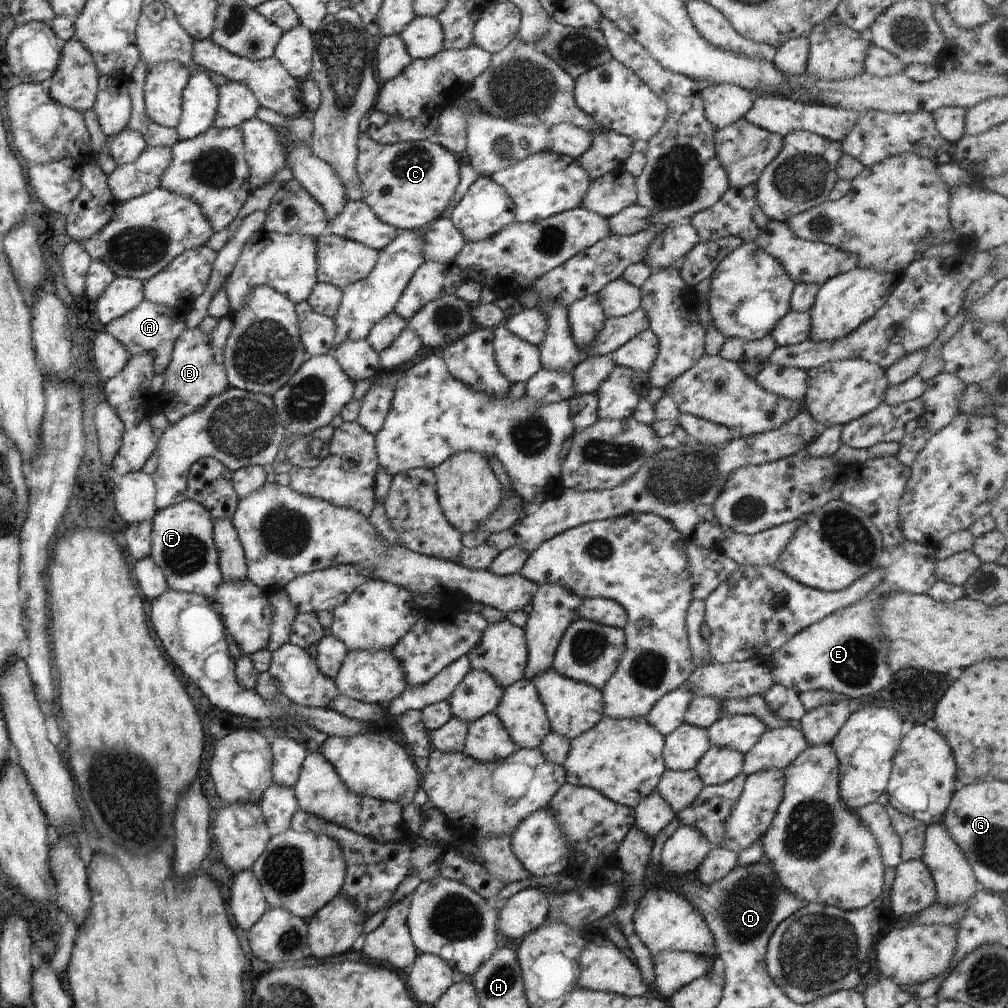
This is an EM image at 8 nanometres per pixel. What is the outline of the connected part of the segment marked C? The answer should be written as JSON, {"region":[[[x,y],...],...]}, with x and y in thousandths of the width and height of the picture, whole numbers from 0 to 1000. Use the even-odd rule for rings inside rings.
{"region":[[[357,131],[353,146],[352,167],[359,199],[379,221],[412,229],[436,217],[446,204],[456,177],[454,161],[442,147],[428,139],[379,144]]]}

